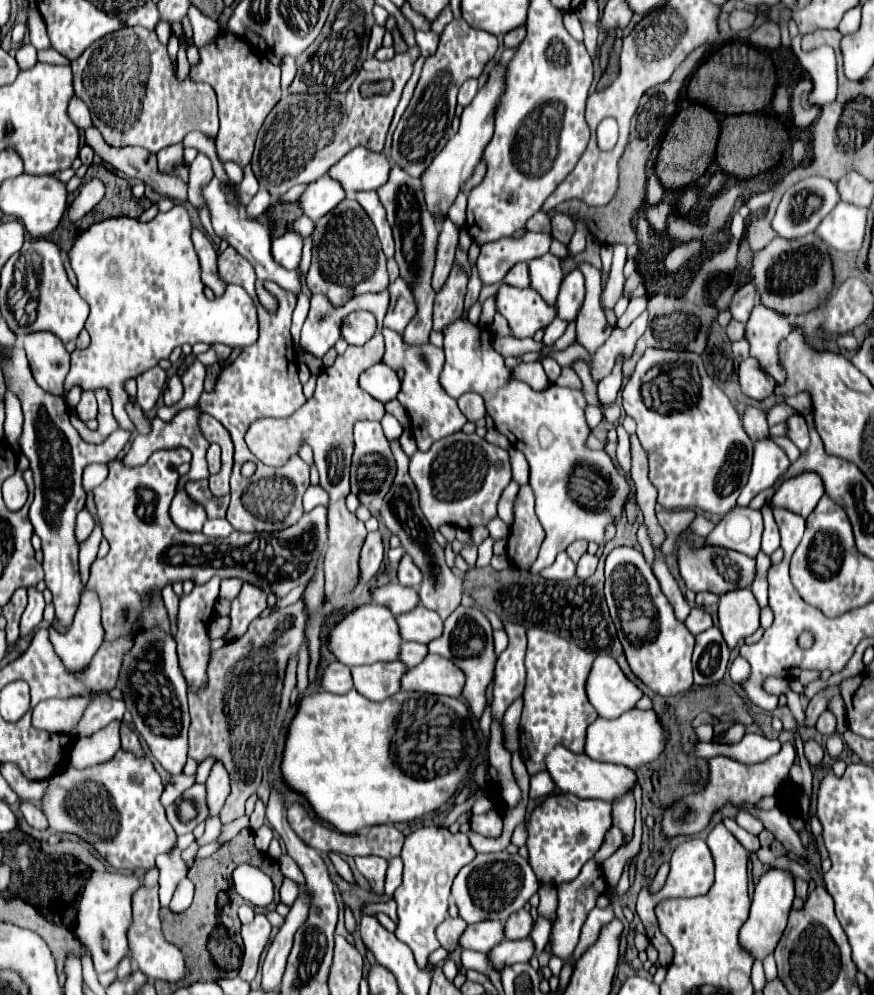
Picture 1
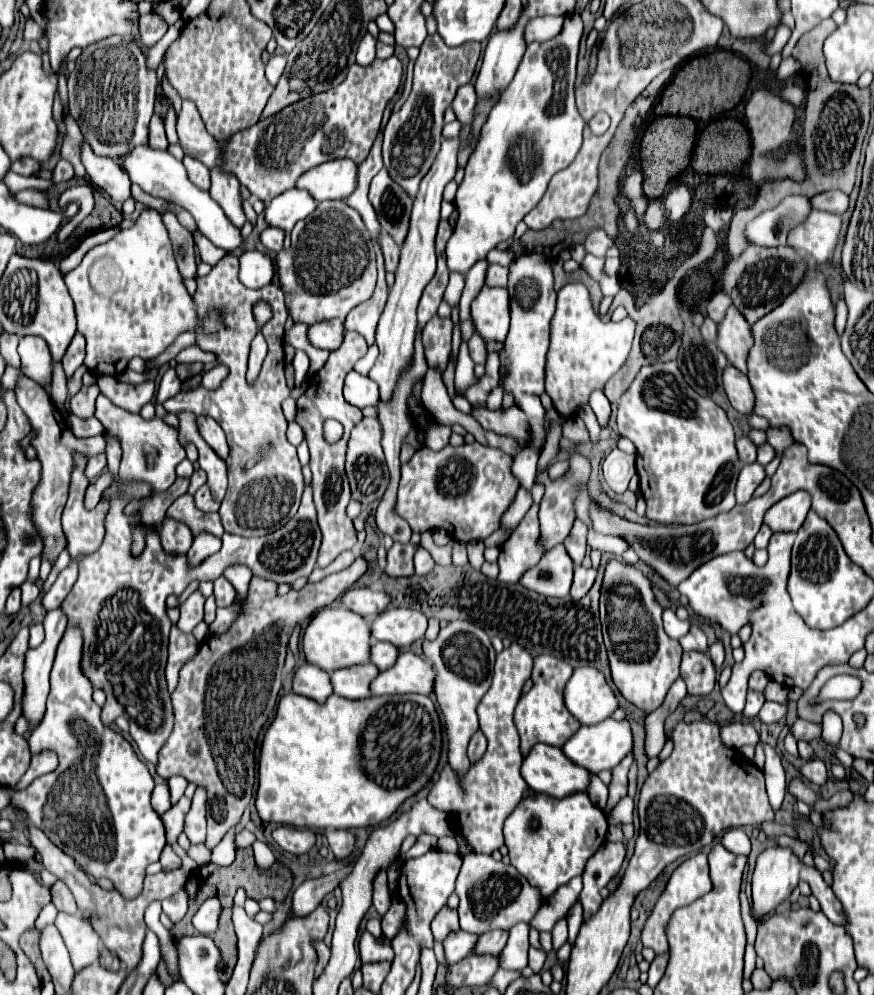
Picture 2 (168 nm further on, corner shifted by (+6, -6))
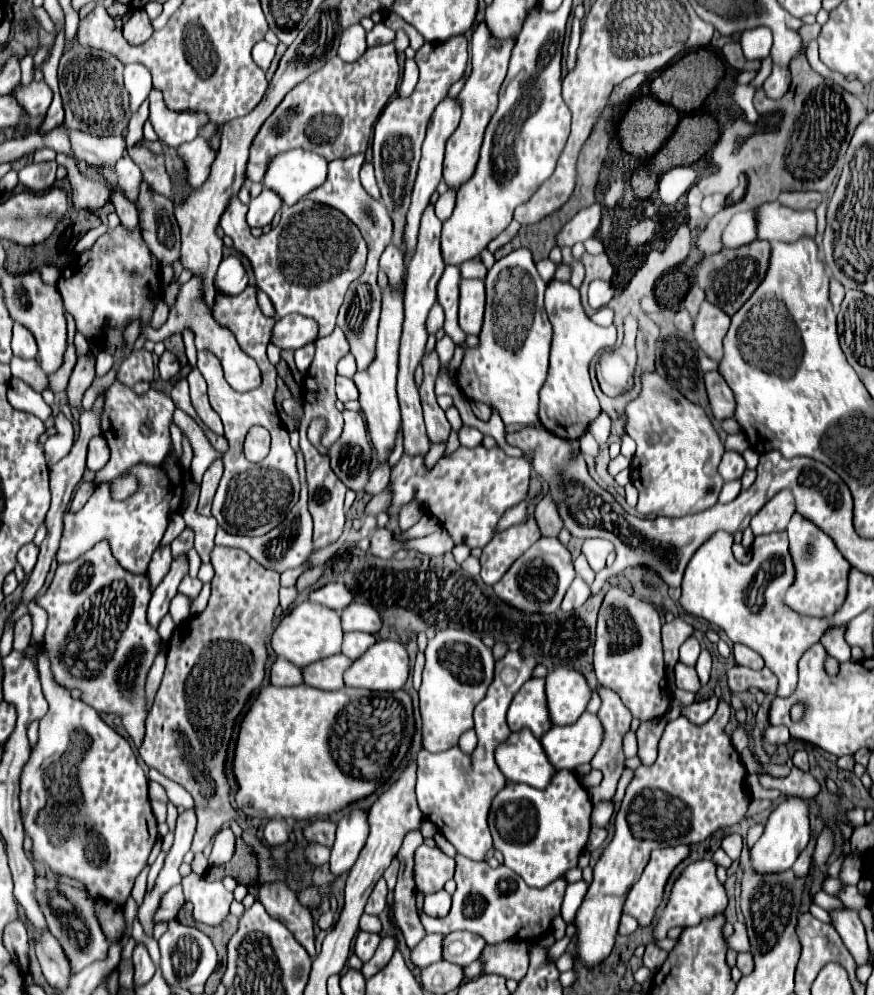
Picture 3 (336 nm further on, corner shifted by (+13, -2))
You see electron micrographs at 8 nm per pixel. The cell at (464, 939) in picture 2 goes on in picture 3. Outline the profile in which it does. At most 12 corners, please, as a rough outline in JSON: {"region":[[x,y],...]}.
{"region":[[426,934],[412,950],[418,968],[442,960],[442,936]]}

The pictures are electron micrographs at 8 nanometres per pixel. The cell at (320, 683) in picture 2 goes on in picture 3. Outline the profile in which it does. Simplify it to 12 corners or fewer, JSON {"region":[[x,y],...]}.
{"region":[[276,658],[270,666],[270,684],[302,684],[300,668]]}

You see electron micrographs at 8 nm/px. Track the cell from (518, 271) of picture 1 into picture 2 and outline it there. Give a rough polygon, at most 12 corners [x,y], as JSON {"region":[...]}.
{"region":[[489,264],[485,284],[503,286],[509,282],[509,268]]}

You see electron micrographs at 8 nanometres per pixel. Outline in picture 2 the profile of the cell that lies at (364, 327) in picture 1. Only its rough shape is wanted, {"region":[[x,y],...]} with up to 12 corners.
{"region":[[341,320],[309,326],[309,340],[317,348],[337,350],[343,344]]}

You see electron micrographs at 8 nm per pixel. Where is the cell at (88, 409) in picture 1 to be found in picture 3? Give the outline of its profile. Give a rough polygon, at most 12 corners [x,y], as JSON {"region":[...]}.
{"region":[[80,354],[66,388],[70,406],[80,408],[94,380],[96,356]]}

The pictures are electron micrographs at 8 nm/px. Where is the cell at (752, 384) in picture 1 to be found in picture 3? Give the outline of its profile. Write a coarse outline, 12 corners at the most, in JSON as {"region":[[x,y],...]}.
{"region":[[704,374],[712,416],[734,416],[734,396],[722,376]]}

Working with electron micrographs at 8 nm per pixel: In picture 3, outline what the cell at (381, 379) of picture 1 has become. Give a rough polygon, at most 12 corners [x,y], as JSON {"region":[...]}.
{"region":[[336,376],[340,402],[358,400],[358,390],[350,378]]}

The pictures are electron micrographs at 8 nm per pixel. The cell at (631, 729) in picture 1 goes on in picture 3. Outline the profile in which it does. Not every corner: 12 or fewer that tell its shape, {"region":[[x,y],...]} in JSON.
{"region":[[596,714],[552,726],[540,744],[556,770],[574,770],[602,744]]}

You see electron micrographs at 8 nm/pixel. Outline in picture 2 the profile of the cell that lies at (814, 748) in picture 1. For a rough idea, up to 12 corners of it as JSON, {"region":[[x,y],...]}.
{"region":[[819,758],[803,764],[801,776],[821,786],[827,768]]}

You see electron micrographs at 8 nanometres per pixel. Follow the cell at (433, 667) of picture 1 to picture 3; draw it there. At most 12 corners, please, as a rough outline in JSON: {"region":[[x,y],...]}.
{"region":[[378,640],[344,672],[344,684],[376,692],[408,680],[408,652]]}

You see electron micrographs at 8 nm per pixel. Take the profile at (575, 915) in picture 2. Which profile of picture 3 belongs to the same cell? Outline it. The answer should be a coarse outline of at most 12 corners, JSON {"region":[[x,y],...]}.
{"region":[[588,882],[568,884],[562,918],[574,920],[576,910],[584,900]]}

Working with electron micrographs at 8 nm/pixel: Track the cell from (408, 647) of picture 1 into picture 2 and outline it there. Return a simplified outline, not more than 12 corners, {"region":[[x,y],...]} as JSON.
{"region":[[377,642],[371,662],[389,670],[401,650],[393,644]]}

